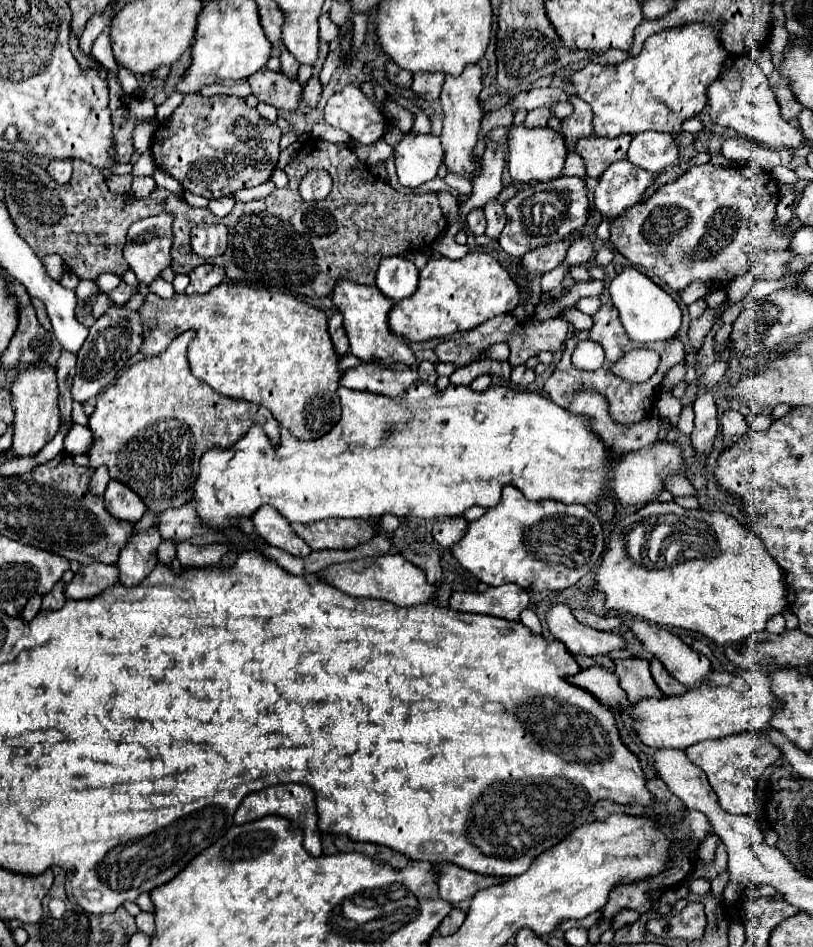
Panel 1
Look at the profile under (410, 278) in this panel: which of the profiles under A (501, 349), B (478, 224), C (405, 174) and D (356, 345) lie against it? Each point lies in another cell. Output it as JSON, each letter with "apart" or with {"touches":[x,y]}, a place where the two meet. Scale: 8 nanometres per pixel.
{"A":"apart","B":"apart","C":"apart","D":{"touches":[383,293]}}

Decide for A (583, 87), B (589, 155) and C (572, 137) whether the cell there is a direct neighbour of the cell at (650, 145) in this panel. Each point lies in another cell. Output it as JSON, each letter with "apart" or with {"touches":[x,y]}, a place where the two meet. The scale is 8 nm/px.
{"A":{"touches":[653,130]},"B":{"touches":[629,146]},"C":"apart"}

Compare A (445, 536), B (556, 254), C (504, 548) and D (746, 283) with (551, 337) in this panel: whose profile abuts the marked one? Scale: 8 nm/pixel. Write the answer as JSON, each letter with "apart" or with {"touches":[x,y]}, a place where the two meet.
{"A":"apart","B":"apart","C":"apart","D":"apart"}

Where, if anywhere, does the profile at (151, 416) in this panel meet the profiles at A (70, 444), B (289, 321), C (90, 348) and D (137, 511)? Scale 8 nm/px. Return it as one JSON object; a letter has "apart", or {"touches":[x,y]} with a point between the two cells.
{"A":{"touches":[93,438]},"B":{"touches":[207,383]},"C":{"touches":[107,386]},"D":{"touches":[132,489]}}

